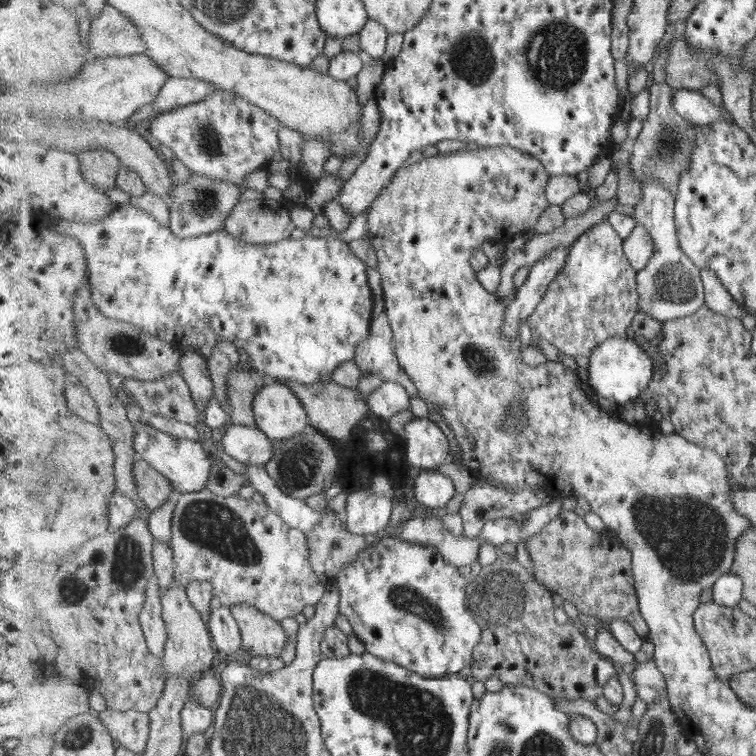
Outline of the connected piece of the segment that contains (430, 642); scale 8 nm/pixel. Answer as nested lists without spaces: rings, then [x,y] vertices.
[[[396,536],[385,537],[379,544],[371,544],[357,557],[356,562],[345,565],[346,568],[332,583],[341,589],[340,614],[347,618],[353,634],[365,644],[366,651],[430,678],[457,676],[457,672],[472,666],[474,651],[482,642],[482,628],[467,608],[467,576],[461,576],[457,567],[445,561],[444,555],[435,548]]]

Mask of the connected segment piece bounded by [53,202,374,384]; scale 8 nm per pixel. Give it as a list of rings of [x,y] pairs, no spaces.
[[[132,202],[117,206],[111,216],[107,216],[105,220],[99,222],[91,222],[91,224],[83,224],[83,222],[69,222],[60,217],[53,218],[53,227],[61,233],[67,233],[79,239],[83,247],[85,247],[85,255],[89,260],[89,268],[91,271],[90,282],[93,286],[92,300],[99,312],[103,312],[113,321],[123,321],[134,324],[136,327],[147,331],[155,337],[161,337],[161,326],[167,324],[169,332],[173,332],[173,336],[182,334],[180,340],[183,346],[195,347],[197,351],[201,351],[203,355],[210,360],[213,347],[217,347],[219,341],[233,341],[239,351],[241,349],[247,352],[253,367],[257,367],[268,382],[295,381],[299,383],[311,384],[317,383],[323,379],[328,380],[339,365],[347,361],[353,361],[356,354],[359,354],[359,346],[371,334],[371,325],[374,322],[374,296],[369,286],[369,276],[367,274],[368,267],[361,262],[349,248],[349,244],[337,237],[313,237],[306,234],[301,239],[291,239],[290,237],[273,244],[249,243],[243,239],[238,239],[225,230],[219,230],[201,236],[193,236],[193,238],[179,238],[171,232],[169,225],[161,223],[152,213],[143,212]]]

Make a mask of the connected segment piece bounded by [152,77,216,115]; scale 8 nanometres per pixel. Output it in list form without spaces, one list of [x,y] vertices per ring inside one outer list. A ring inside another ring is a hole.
[[[171,77],[164,85],[158,100],[152,102],[153,111],[156,115],[177,107],[199,103],[201,100],[206,100],[209,95],[214,93],[216,93],[216,90],[209,82]]]

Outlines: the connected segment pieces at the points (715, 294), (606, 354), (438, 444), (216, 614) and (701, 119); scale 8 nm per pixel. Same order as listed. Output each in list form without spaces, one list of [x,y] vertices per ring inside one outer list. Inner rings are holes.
[[[703,268],[701,269],[701,278],[706,292],[706,305],[713,312],[733,318],[744,316],[744,308],[731,297],[731,294],[728,294],[727,288],[723,286],[723,282],[717,278],[715,272],[709,268]]]
[[[609,337],[593,349],[589,356],[589,386],[607,400],[616,404],[629,404],[640,398],[655,375],[655,362],[633,339]]]
[[[415,417],[405,425],[405,444],[407,444],[407,456],[413,466],[423,468],[423,470],[436,470],[441,464],[448,462],[449,440],[443,434],[443,430],[426,417]]]
[[[221,605],[213,609],[208,620],[208,628],[222,655],[233,657],[241,648],[242,633],[231,606]]]
[[[675,89],[673,104],[675,110],[691,120],[697,125],[711,124],[715,121],[734,122],[733,114],[726,110],[724,106],[715,106],[711,100],[707,100],[699,91],[691,91],[688,89]]]

